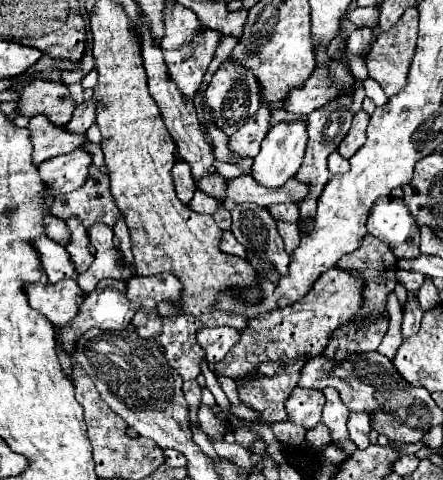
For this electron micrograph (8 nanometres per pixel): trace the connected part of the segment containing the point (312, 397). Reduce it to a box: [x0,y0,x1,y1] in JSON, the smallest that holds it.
[285,387,325,429]

